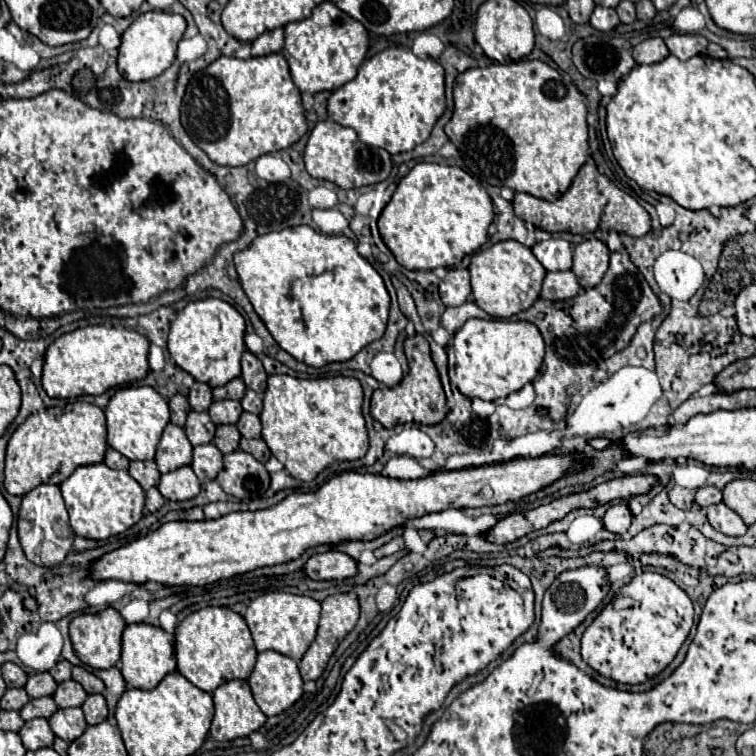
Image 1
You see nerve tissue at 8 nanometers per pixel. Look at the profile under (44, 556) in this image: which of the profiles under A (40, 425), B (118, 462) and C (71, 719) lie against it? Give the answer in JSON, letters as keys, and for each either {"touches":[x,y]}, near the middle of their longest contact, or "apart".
{"A":{"touches":[38,485]},"B":"apart","C":"apart"}

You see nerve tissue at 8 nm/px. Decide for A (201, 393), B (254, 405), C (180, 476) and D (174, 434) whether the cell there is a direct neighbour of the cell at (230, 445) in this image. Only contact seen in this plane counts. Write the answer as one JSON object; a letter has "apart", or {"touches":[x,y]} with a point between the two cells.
{"A":"apart","B":"apart","C":"apart","D":"apart"}

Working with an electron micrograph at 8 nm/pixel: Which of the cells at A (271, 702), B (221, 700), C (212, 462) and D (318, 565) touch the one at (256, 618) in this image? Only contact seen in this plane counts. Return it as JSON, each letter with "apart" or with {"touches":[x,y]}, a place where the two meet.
{"A":{"touches":[280,653]},"B":"apart","C":"apart","D":"apart"}

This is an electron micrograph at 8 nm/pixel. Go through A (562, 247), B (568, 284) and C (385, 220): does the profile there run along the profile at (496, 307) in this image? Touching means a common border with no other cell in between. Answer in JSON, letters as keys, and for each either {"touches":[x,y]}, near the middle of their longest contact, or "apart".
{"A":{"touches":[537,259]},"B":{"touches":[541,283]},"C":{"touches":[480,248]}}

